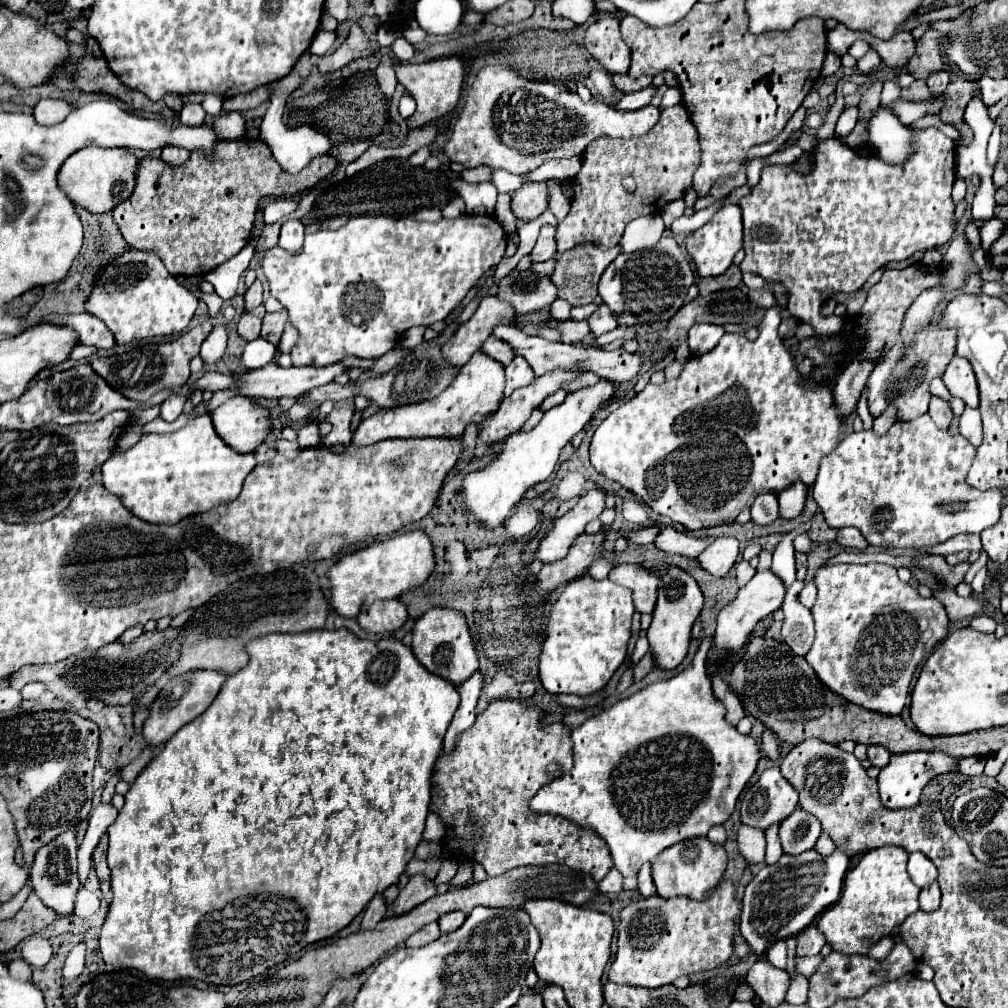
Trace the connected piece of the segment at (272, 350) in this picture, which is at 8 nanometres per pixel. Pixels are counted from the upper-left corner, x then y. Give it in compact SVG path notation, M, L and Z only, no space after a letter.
M256 338L246 344L246 350L242 354L242 364L248 370L254 370L254 368L260 368L260 366L272 362L274 358L276 358L276 346L264 338Z

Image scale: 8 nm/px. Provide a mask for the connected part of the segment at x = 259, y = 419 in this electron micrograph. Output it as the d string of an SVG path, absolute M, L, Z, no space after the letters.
M234 396L212 412L218 436L236 452L254 452L270 434L272 420L268 406L252 398Z

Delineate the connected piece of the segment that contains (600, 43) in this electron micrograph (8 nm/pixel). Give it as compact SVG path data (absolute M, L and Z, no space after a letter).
M604 16L596 20L584 36L584 48L610 74L626 74L630 68L630 48L620 36L618 18Z

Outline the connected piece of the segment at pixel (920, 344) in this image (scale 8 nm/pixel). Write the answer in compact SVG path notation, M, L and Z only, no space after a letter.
M970 274L966 278L966 282L964 282L962 288L948 292L938 302L936 312L930 318L928 326L922 332L916 334L916 338L914 338L914 342L910 346L904 348L902 358L898 360L898 364L896 364L896 368L890 374L888 384L886 384L886 398L888 398L888 404L896 406L896 418L898 418L898 422L908 422L908 420L914 420L916 416L922 416L922 414L928 412L928 402L932 398L932 394L930 394L930 382L932 382L932 378L938 378L938 376L944 374L946 366L950 364L950 360L956 354L956 330L954 328L942 328L938 324L944 308L958 294L980 294L980 292L982 292L982 278L980 278L980 274Z

